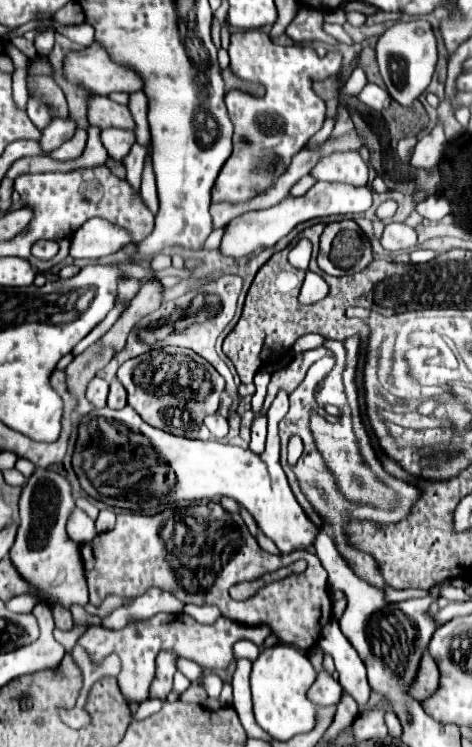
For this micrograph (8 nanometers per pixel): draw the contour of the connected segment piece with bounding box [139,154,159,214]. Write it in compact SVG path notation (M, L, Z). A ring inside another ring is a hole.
M147 154L145 168L143 168L143 178L141 178L141 190L139 190L145 206L157 214L157 186L155 186L155 174L153 174L153 164L151 164L151 154Z

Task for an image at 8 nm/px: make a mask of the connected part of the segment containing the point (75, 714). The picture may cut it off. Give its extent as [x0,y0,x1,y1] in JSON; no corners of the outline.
[59,708,90,729]

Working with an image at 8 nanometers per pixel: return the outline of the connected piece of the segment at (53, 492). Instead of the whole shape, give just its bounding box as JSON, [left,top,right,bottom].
[9,468,89,608]

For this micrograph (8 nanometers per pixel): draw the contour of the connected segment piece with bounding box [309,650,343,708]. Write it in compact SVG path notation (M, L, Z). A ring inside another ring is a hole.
M315 650L309 657L312 665L317 668L317 680L315 680L313 686L309 688L309 700L313 700L313 704L317 704L317 706L321 706L321 708L323 708L323 706L337 704L339 698L341 698L341 694L343 694L343 688L341 688L341 684L323 668L324 652Z

